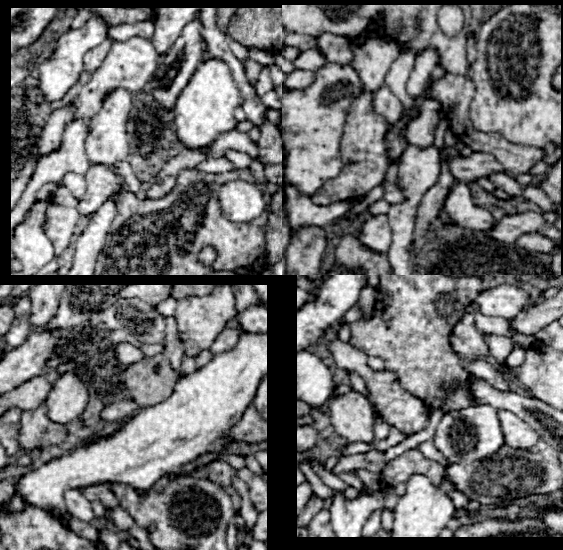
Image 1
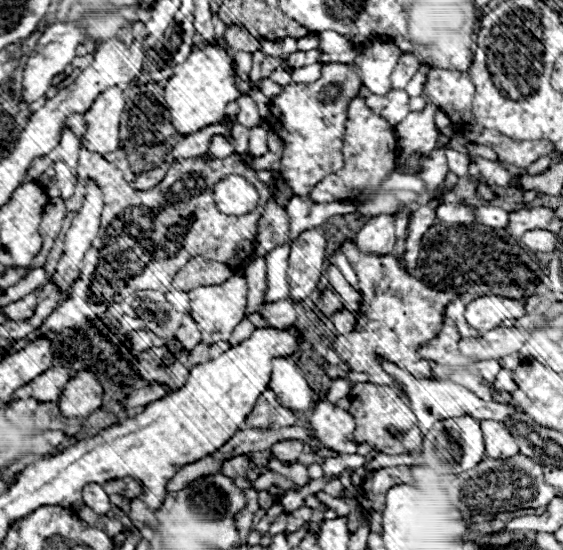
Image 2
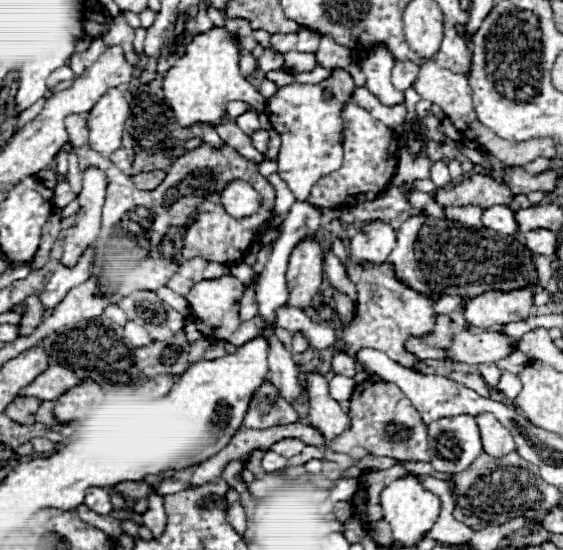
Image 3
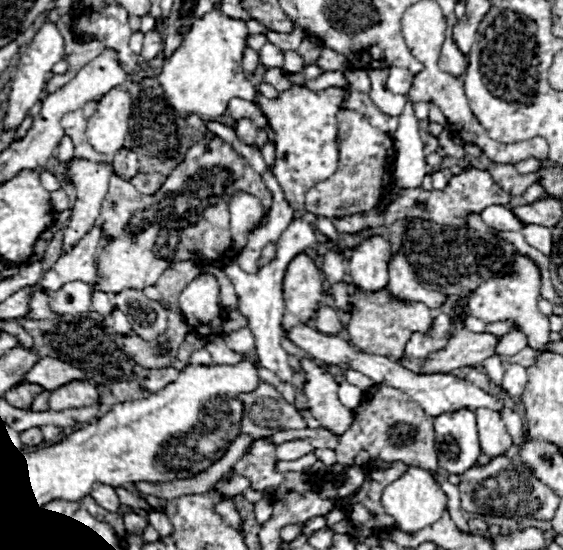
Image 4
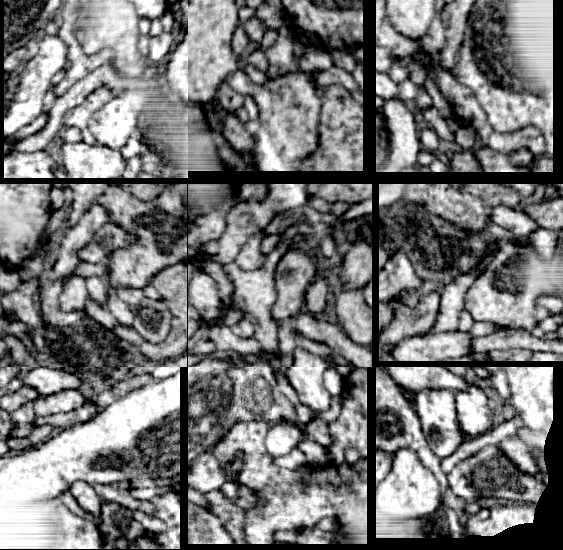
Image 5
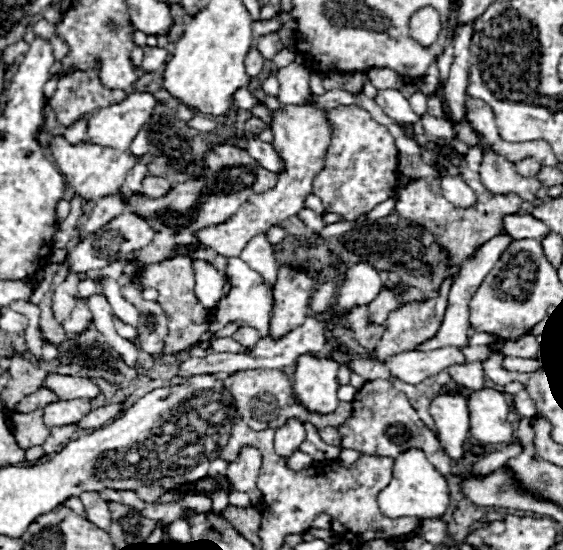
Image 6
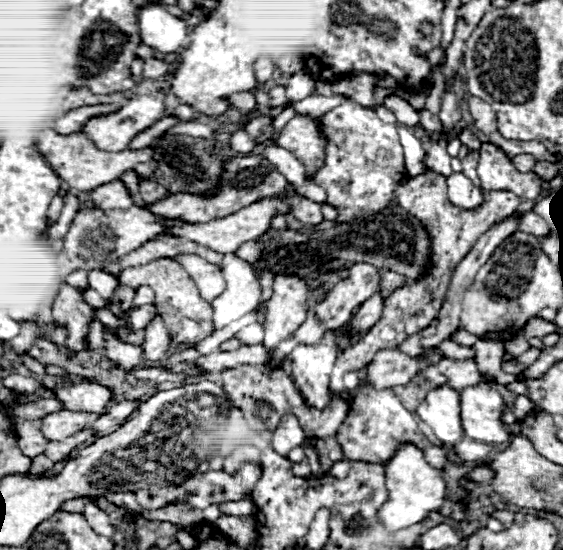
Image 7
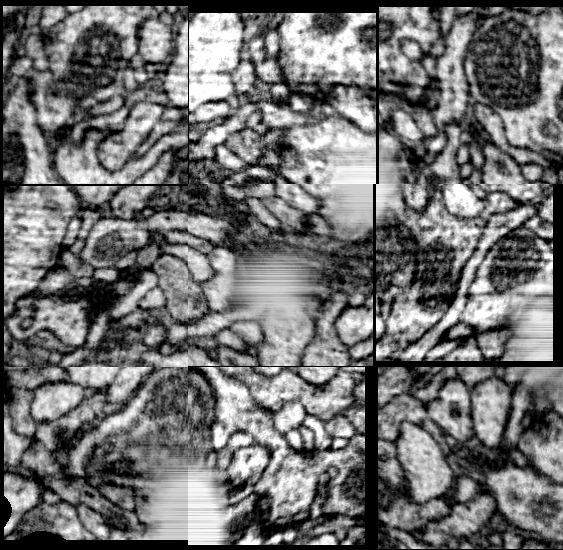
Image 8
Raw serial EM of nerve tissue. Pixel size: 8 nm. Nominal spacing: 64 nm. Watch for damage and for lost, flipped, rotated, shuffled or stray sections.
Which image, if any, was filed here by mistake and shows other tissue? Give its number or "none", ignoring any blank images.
none

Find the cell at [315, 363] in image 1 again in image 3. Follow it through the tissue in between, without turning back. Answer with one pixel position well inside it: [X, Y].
[280, 359]

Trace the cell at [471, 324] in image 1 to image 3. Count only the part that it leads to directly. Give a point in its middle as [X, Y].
[425, 348]

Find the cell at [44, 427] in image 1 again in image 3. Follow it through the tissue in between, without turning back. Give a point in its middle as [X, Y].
[44, 415]

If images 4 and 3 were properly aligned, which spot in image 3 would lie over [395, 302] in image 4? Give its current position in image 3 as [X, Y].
[391, 296]

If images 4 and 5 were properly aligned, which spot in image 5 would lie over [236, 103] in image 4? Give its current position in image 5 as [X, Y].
[224, 86]

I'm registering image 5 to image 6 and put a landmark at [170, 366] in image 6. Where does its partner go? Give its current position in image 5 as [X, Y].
[172, 360]

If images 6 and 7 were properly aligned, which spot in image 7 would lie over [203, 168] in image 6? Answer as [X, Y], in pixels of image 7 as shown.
[201, 172]

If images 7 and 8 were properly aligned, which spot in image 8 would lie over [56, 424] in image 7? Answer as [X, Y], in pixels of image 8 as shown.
[50, 396]

